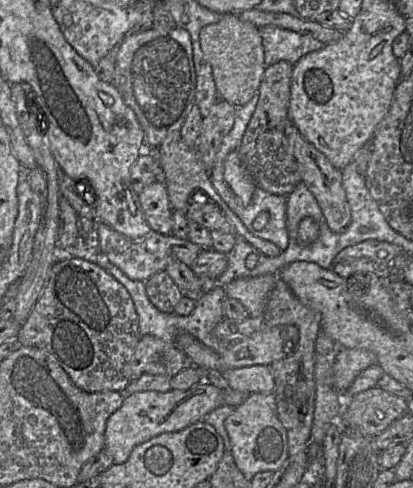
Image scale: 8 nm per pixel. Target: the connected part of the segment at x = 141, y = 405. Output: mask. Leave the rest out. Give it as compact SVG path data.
M201 381L190 389L167 392L142 391L125 396L121 407L107 420L104 449L114 464L126 462L135 446L167 432L180 431L194 424L216 408L228 405L238 407L248 397L248 393L219 388L209 382Z

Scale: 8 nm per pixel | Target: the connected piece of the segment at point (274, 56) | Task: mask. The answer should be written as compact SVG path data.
M277 26L259 28L264 48L266 68L280 61L296 64L308 53L322 49L325 44L306 34Z

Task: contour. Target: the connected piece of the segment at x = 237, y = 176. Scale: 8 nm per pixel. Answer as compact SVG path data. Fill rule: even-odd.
M238 149L230 152L225 159L224 179L239 199L239 203L248 206L257 186L243 166Z

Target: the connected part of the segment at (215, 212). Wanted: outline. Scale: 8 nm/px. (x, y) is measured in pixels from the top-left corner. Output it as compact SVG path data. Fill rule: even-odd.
M194 191L188 199L186 217L209 231L218 230L234 233L233 225L227 220L219 206L203 191Z

